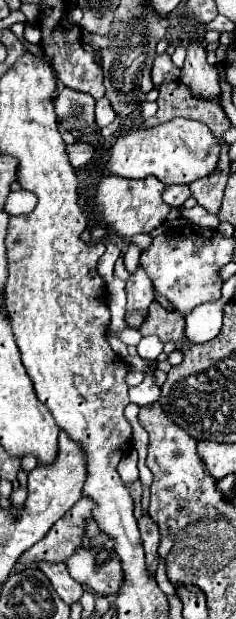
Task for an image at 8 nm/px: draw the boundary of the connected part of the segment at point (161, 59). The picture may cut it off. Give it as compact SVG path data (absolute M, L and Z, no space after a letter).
M162 53L156 57L154 61L154 67L152 67L152 83L156 87L160 87L162 83L166 81L174 81L180 77L180 69L172 63L170 55L168 53Z

